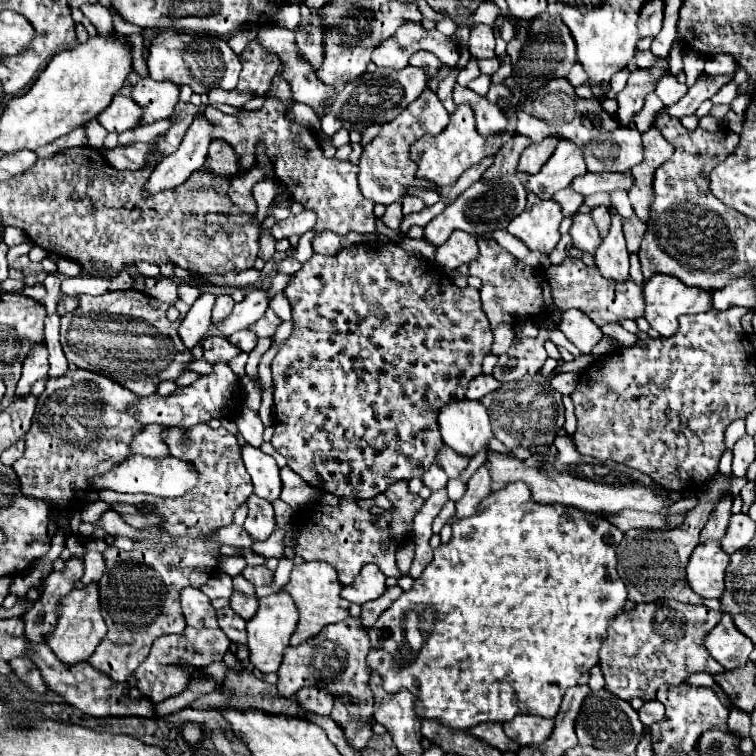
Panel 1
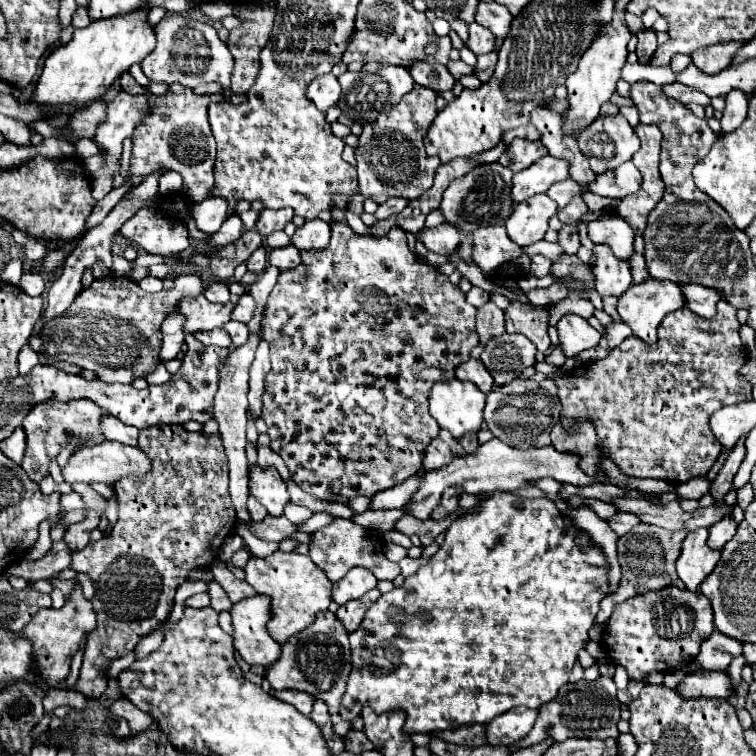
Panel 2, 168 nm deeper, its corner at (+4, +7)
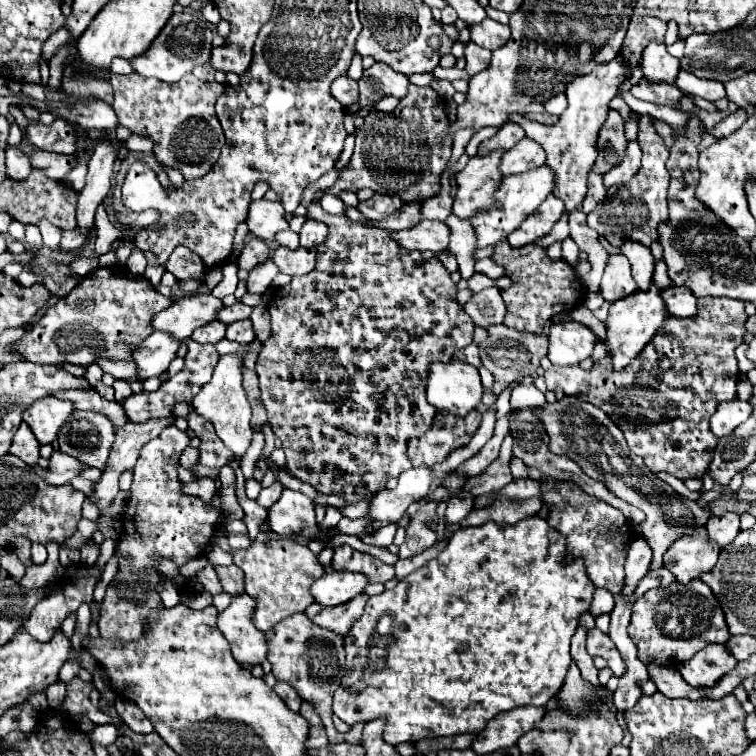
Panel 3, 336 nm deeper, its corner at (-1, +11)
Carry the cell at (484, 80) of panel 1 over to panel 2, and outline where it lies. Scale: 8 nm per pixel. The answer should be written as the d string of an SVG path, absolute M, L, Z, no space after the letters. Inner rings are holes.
M448 61L446 67L450 69L450 73L452 73L454 79L458 79L460 75L470 75L470 73L474 71L470 65L466 65L466 63L462 63L462 61Z

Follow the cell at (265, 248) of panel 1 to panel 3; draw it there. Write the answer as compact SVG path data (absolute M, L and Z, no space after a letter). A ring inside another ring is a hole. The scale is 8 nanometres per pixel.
M269 259L269 263L265 261L257 269L251 269L249 277L247 277L247 291L251 291L251 293L263 293L271 285L271 281L273 281L273 277L277 273L279 273L279 269L275 269L271 259Z

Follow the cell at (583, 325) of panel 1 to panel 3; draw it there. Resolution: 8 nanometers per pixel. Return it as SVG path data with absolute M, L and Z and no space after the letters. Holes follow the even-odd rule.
M561 321L549 329L549 361L553 365L577 365L597 345L597 335L583 323Z

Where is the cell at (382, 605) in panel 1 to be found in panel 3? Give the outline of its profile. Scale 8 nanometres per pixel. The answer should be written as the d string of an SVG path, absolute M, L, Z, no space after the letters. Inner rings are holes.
M361 593L359 597L347 601L347 605L337 605L337 607L325 607L317 617L313 617L313 621L317 625L323 625L335 633L347 635L349 629L353 627L353 623L361 617L365 603L367 603L369 595Z

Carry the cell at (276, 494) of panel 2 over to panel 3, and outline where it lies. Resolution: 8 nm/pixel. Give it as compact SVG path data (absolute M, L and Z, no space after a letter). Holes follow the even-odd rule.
M283 489L281 499L269 509L269 521L271 529L281 537L301 533L311 539L317 533L313 501L299 491Z

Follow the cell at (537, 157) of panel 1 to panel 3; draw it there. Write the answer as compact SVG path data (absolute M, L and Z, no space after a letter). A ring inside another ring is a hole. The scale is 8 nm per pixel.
M525 137L513 149L505 151L501 159L501 173L515 175L529 169L537 169L543 163L545 163L545 149L537 141Z

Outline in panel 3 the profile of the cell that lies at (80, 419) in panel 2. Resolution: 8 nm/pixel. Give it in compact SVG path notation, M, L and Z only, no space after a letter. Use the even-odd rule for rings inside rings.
M43 397L23 413L23 421L31 427L37 441L45 445L55 441L57 431L73 411L75 405L71 401L63 401L57 397Z

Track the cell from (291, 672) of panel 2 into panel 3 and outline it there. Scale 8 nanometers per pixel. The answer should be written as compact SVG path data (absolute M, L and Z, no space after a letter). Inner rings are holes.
M291 615L283 619L271 633L265 633L271 649L269 649L269 663L273 665L273 675L279 681L285 681L297 689L297 693L305 699L311 701L327 729L327 737L331 743L343 741L343 735L335 729L331 717L331 703L333 695L339 689L341 677L345 675L345 643L343 637L335 631L329 631L317 623L313 623L307 615Z

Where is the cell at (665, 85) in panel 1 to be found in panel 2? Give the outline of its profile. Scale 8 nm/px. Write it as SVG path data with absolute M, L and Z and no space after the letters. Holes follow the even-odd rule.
M682 83L664 85L662 89L664 89L664 93L666 93L668 97L674 97L674 99L678 99L678 101L682 101L682 103L698 103L698 105L702 105L702 107L710 105L710 97L708 97L708 95L704 95L702 91L696 91L696 89L692 89L692 87L686 87L686 85L682 85Z

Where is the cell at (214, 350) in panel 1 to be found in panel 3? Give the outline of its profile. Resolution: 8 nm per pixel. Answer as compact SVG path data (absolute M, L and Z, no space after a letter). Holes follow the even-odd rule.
M211 321L211 323L203 325L203 327L199 327L199 329L191 335L191 339L197 341L197 343L219 343L221 339L225 339L225 329L227 329L225 323L221 323L221 321Z

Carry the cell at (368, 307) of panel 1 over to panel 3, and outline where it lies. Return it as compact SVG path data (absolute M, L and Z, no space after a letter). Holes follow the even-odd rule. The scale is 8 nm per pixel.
M315 203L307 207L307 217L323 219L323 223L329 227L329 237L325 239L325 243L317 247L317 267L307 275L293 277L289 285L279 287L275 295L269 299L267 309L271 313L271 337L265 341L263 351L259 353L255 371L259 375L261 401L267 409L269 423L275 435L281 439L283 443L281 447L287 455L287 471L299 481L313 485L317 491L325 495L341 495L347 503L357 503L361 499L371 497L381 487L385 487L387 479L397 477L399 473L403 473L403 469L411 467L411 461L407 457L407 441L425 434L437 413L436 409L425 399L429 363L437 363L437 361L449 363L455 351L471 345L475 323L471 321L471 317L467 317L463 305L459 305L457 285L451 281L449 271L443 267L439 259L425 261L421 259L419 251L407 251L399 247L399 243L391 237L391 231L355 223L347 219L345 215L329 215Z

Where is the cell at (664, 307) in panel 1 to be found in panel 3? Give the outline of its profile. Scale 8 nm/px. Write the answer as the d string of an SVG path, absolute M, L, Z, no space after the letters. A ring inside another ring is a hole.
M651 283L649 291L635 291L619 301L615 301L609 309L609 317L605 321L607 327L607 349L613 357L613 365L615 369L621 369L623 365L627 365L627 361L631 361L633 357L637 357L643 351L643 345L647 345L651 341L651 337L659 331L659 327L665 323L665 319L669 317L667 305L661 297L661 289Z

